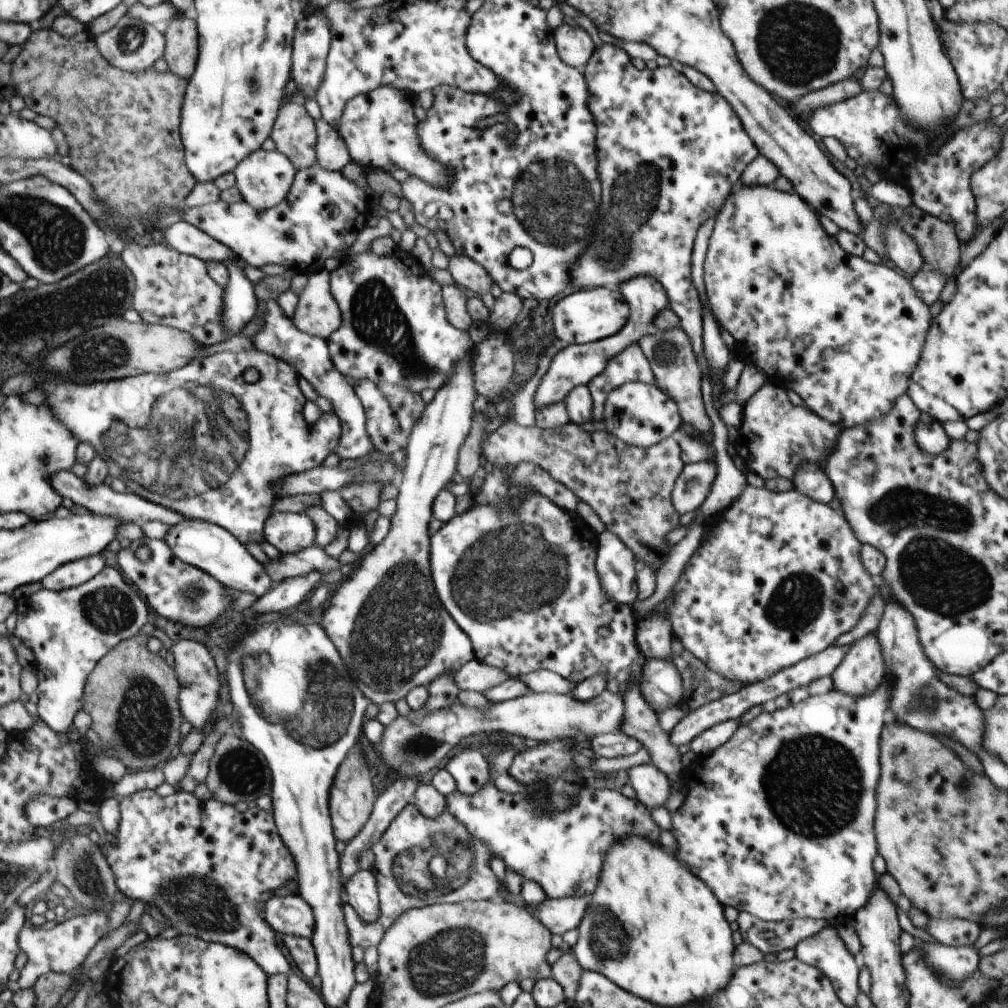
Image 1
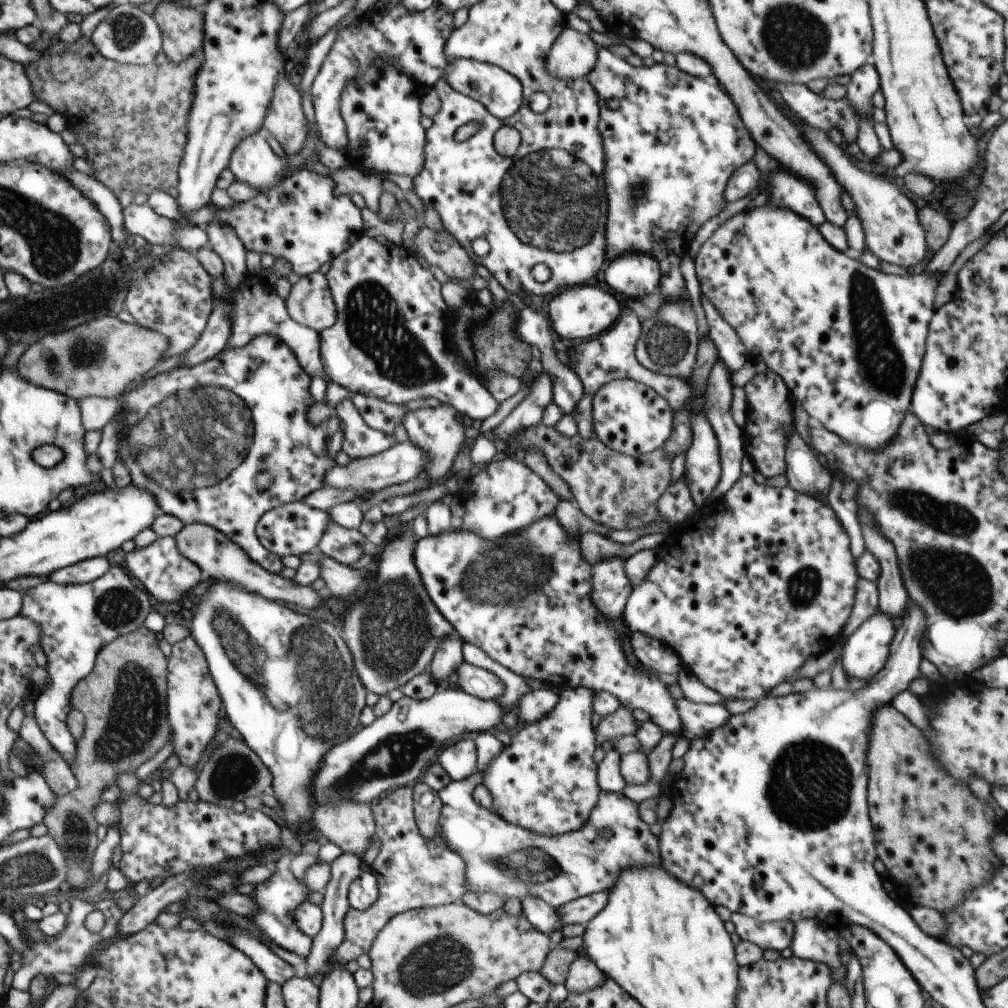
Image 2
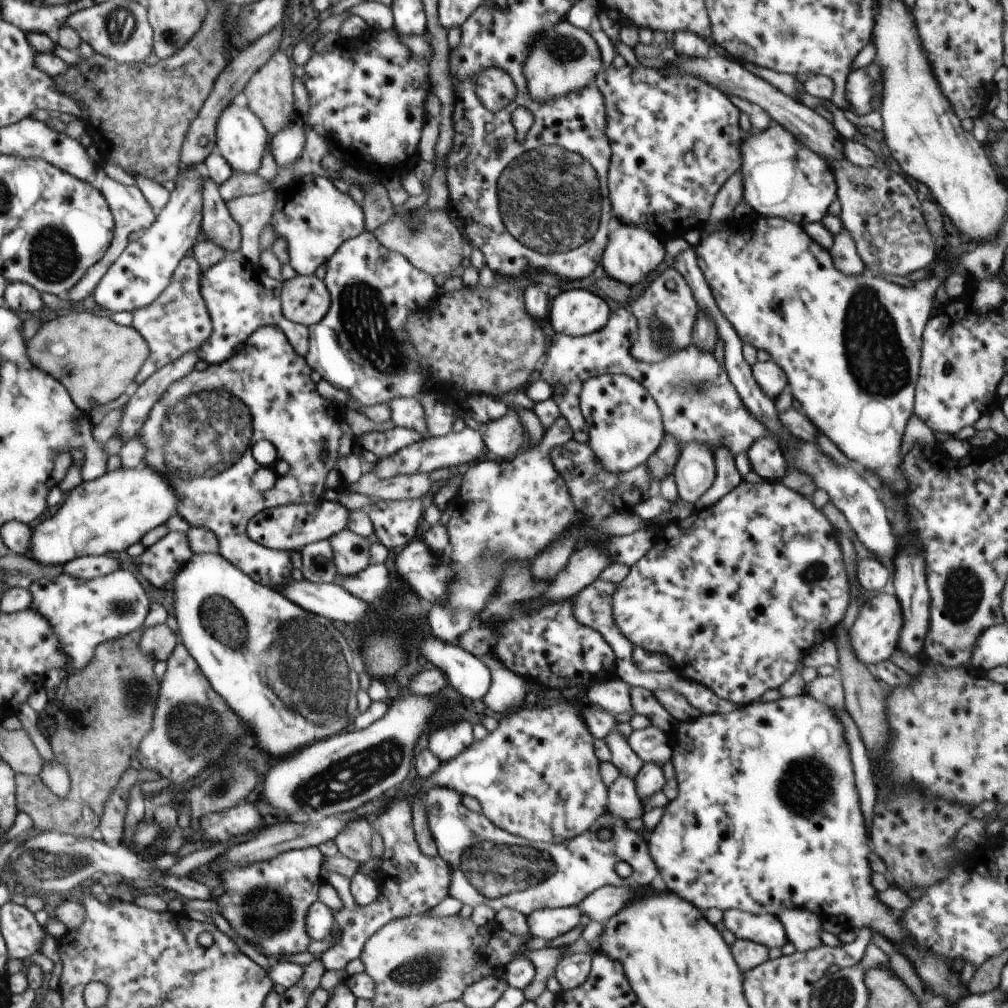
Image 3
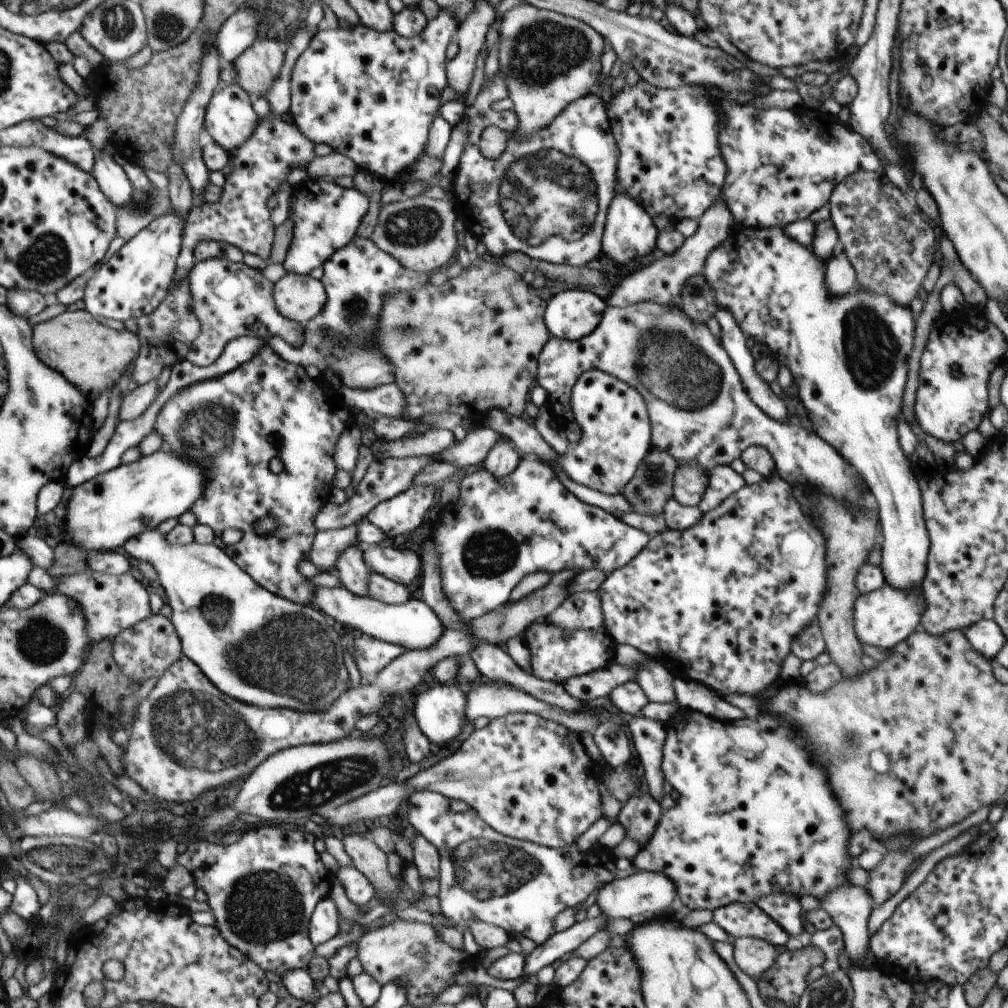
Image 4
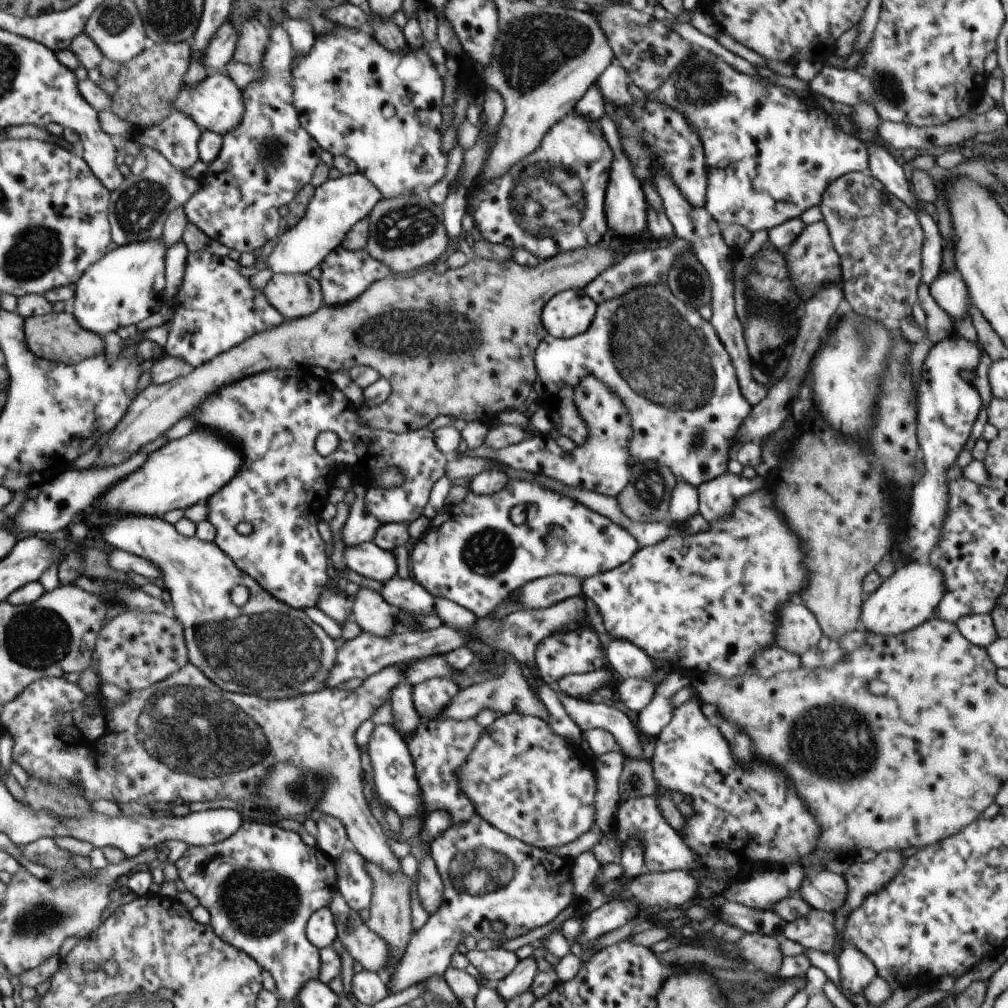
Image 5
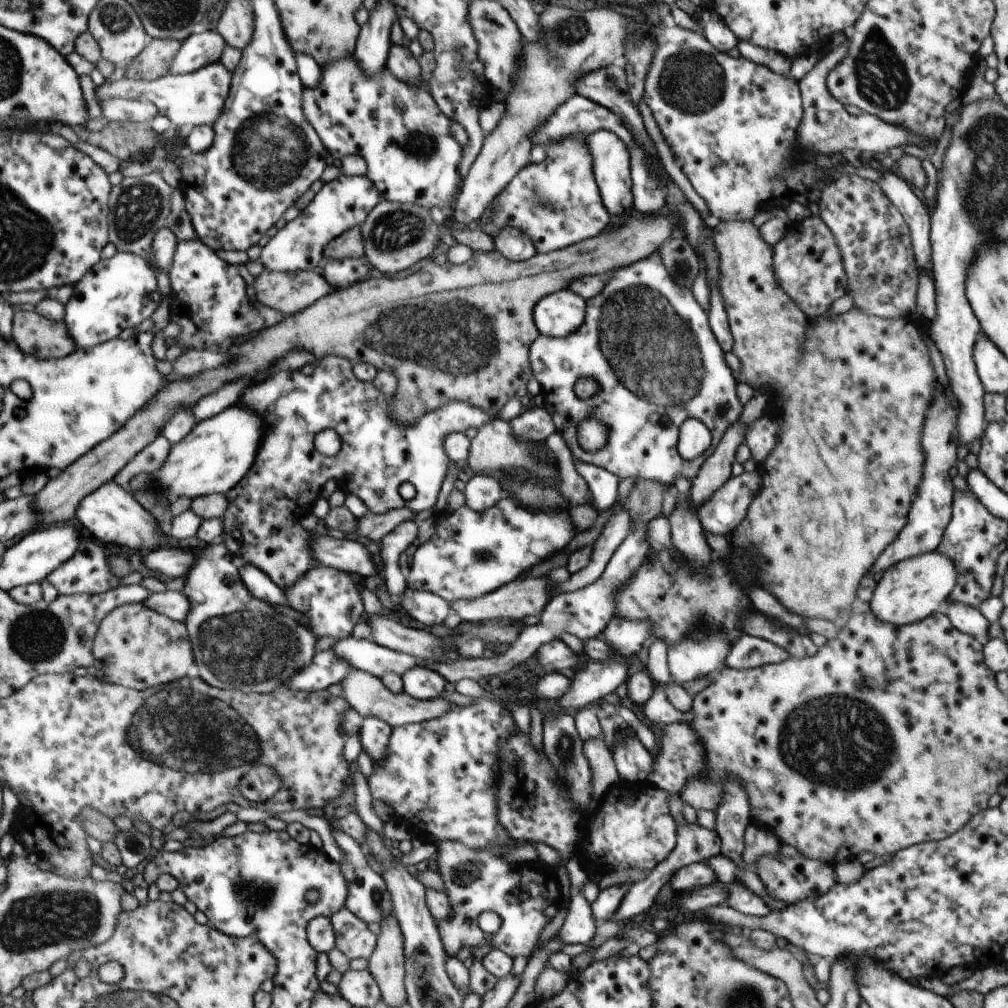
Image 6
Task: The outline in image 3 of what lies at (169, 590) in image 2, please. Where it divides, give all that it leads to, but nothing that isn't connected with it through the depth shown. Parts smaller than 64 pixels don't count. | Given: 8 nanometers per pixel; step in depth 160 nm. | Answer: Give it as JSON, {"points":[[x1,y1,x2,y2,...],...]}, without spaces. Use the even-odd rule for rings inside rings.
{"points":[[170,531,153,546,146,548,135,564,152,586,163,588,164,584,173,582,176,574,183,570,192,559,190,540,184,532]]}

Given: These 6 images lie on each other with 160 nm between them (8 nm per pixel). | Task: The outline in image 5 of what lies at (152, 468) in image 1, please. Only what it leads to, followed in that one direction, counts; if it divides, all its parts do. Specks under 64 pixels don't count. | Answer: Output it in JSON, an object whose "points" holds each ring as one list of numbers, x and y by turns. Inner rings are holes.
{"points":[[306,367,268,370,236,380,214,396,208,396,206,402,202,402,191,416,196,416,198,428,220,430,224,438,232,438,232,442,240,446,244,454,244,466,240,468,240,474,236,474,228,485,207,501,207,520,216,530,213,542,240,570,254,578,263,590,294,609,317,607,316,602,328,583,326,544,316,528,319,522,316,513,320,513,326,504,326,494,335,487,337,477,347,473,362,481,357,488,363,492,364,510,376,516,381,524,412,523,423,516,434,484,447,474,450,459,438,450,434,443,434,432,454,422,453,417,441,415,425,428,409,434,370,428,360,422,358,408,348,402,328,378,318,378],[328,430,338,436,340,446,336,452,324,457,316,452,314,442,320,432],[392,466,404,474,404,484,392,488,376,486,376,478,380,478,384,470,392,470],[241,522,250,522,254,527,248,536,241,536,236,531]]}

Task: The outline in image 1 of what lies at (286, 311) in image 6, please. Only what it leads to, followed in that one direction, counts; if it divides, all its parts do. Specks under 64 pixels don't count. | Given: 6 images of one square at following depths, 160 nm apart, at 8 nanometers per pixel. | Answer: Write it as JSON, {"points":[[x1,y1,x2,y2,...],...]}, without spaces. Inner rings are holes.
{"points":[[326,270,309,276,291,320,299,331,325,341,340,328,342,313,331,295]]}

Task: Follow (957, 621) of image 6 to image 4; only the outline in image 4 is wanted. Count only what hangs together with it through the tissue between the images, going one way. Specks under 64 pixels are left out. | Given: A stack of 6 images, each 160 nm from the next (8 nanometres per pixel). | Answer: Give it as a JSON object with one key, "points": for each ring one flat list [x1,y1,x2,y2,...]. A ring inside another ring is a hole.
{"points":[[983,619,961,631,976,652,992,661,1002,650,1007,640,1000,626,993,619]]}

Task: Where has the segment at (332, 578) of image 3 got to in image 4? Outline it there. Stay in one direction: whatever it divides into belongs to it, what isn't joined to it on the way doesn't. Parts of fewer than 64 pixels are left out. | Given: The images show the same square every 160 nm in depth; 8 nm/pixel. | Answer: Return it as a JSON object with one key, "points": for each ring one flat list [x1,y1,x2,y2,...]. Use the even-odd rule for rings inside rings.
{"points":[[358,523,345,528,318,531,307,560,322,573,332,571,342,552,348,550,352,544,359,544]]}

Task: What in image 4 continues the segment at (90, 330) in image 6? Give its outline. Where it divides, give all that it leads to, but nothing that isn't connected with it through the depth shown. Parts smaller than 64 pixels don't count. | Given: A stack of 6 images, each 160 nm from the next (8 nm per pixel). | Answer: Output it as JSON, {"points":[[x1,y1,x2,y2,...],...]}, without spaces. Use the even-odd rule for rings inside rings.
{"points":[[170,209,168,214,156,218,150,226,128,240,108,262,100,263,86,282,82,296,84,311,96,320,112,319,122,323,155,313,174,280,184,225,185,220]]}

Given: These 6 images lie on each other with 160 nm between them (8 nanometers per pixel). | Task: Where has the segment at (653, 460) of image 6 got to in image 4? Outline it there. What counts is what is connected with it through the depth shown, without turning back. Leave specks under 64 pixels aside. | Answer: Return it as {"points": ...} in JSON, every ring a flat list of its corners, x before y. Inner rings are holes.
{"points":[[652,300,638,302,625,308,607,306,602,320,595,330,578,341,560,339,553,335,542,348,538,358,536,382,548,394,547,405,551,413,564,418,564,434,575,445,581,438,581,426,574,419,571,410,571,391,576,380,591,369,610,374,628,386,632,386,646,402,650,420,652,448,666,450,680,466,696,464,704,474,716,466,730,465,741,459,742,452,752,446,762,446,770,452,776,473,790,485,804,484,814,492,832,496,846,502,850,508,864,507,864,495,868,489,855,469,822,438,802,428,797,421,784,424,770,419,746,394,740,376,732,365,729,355,720,340,710,332,706,324,692,322,678,306,662,306]]}

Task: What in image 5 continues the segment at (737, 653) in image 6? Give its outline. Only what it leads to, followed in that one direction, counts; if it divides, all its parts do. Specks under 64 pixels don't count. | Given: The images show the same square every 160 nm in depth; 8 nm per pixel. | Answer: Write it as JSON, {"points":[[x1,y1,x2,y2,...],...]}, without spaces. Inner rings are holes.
{"points":[[774,644,770,648,764,648,752,658,752,671,763,678,770,678,774,674,784,672,784,670,796,671,801,666,800,658,784,648]]}

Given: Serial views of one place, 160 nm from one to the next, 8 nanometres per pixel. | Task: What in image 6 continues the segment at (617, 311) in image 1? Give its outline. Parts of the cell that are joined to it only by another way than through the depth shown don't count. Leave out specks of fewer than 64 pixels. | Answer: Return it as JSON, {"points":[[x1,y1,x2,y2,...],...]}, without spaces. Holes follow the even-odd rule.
{"points":[[562,289,540,299,533,308,534,322,540,334,563,339,582,326,585,308,582,296]]}

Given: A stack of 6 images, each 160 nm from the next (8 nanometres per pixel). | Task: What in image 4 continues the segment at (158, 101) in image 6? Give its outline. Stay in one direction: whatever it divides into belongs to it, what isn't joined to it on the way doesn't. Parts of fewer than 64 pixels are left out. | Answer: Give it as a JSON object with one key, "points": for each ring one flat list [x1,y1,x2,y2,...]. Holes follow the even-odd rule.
{"points":[[236,82,225,85,216,90,206,106,205,113,205,137,220,144,224,150,234,150,244,144,246,138,250,138,258,126,258,116,254,112,248,92]]}

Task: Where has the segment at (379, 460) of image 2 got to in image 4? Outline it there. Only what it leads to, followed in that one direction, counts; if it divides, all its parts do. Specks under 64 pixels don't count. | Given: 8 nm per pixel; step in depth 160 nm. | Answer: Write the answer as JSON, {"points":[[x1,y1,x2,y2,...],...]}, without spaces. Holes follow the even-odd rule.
{"points":[[485,426,477,427,467,433,462,442,455,440,454,444,437,458,466,471,474,465,480,466,496,442,503,439,502,434]]}

